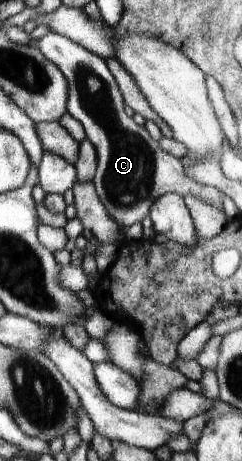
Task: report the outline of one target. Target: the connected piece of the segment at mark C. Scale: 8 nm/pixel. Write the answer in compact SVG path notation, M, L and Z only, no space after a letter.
M53 32L36 42L36 47L62 71L68 81L67 113L82 125L86 138L92 141L98 153L96 172L90 184L108 216L117 225L126 230L132 223L141 223L150 213L152 203L164 193L182 197L192 195L212 205L212 209L223 211L224 193L220 189L202 185L188 177L181 159L164 152L144 126L137 125L126 115L126 103L106 59Z

